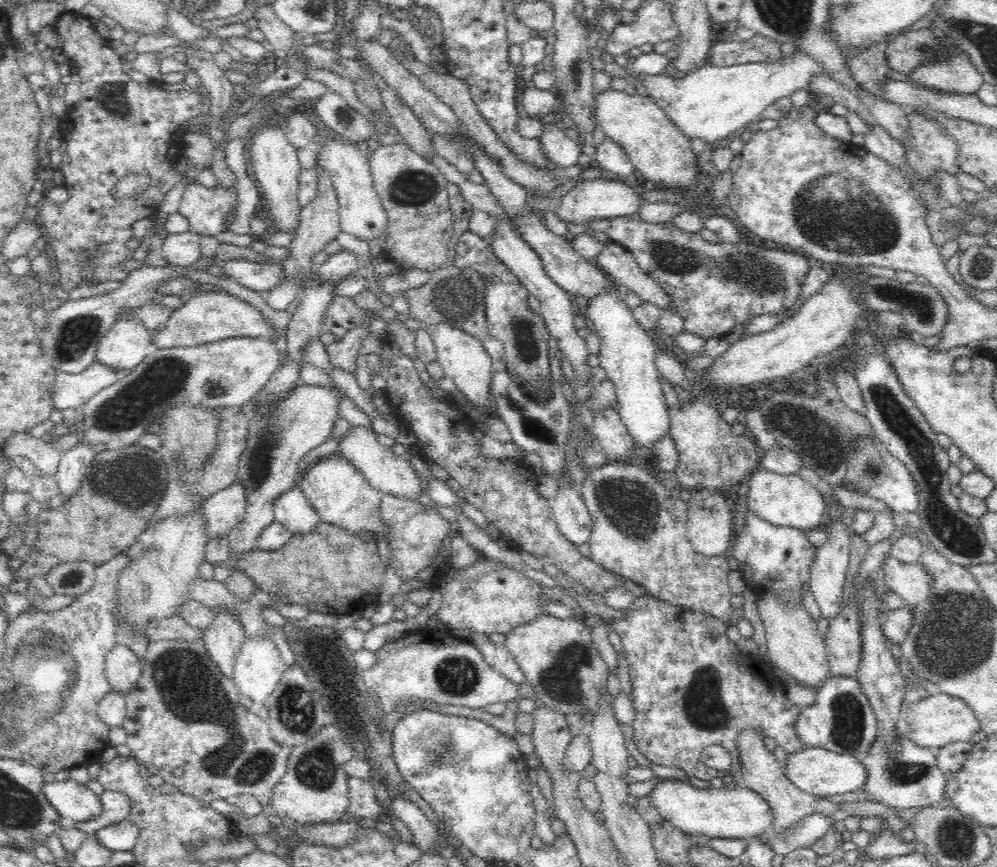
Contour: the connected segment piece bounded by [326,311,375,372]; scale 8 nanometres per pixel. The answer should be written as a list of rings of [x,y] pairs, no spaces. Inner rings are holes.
[[[368,311],[368,325],[358,325],[352,327],[338,341],[326,345],[330,365],[336,369],[342,369],[346,372],[354,372],[356,368],[356,358],[359,355],[358,350],[362,346],[362,340],[371,334],[369,320],[375,316],[374,311]]]

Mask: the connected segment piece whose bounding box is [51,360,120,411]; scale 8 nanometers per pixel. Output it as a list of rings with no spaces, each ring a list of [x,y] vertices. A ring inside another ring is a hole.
[[[95,360],[80,374],[58,372],[51,394],[53,409],[80,410],[100,390],[116,382],[119,374]]]

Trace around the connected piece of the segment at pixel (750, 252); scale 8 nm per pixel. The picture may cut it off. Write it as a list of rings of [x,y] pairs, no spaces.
[[[632,214],[632,216],[622,216],[622,218],[612,218],[612,220],[596,220],[596,222],[588,222],[588,226],[593,230],[608,234],[608,236],[610,236],[616,244],[624,247],[626,251],[632,254],[632,257],[636,259],[638,266],[642,271],[644,271],[644,274],[653,278],[660,285],[660,288],[665,290],[666,294],[668,294],[670,301],[672,301],[672,308],[674,308],[674,310],[678,312],[682,318],[684,318],[684,330],[691,332],[692,334],[696,334],[696,336],[701,336],[705,340],[714,337],[724,338],[724,336],[729,334],[730,330],[732,330],[734,326],[746,323],[761,314],[778,314],[783,310],[788,310],[790,307],[794,306],[794,304],[796,304],[796,300],[800,298],[800,292],[802,292],[801,286],[803,285],[806,273],[809,271],[810,259],[798,251],[787,252],[782,251],[781,249],[756,247],[753,242],[747,242],[745,240],[743,242],[738,242],[738,244],[731,244],[730,242],[722,241],[713,244],[702,239],[700,233],[680,230],[680,228],[676,227],[672,221],[664,224],[652,224],[644,222],[638,214]]]

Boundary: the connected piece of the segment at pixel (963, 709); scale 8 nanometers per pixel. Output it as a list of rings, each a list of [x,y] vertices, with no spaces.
[[[940,693],[925,697],[915,703],[907,704],[901,725],[903,736],[916,746],[934,751],[954,742],[969,742],[976,732],[980,731],[979,720],[972,707],[960,698]]]

